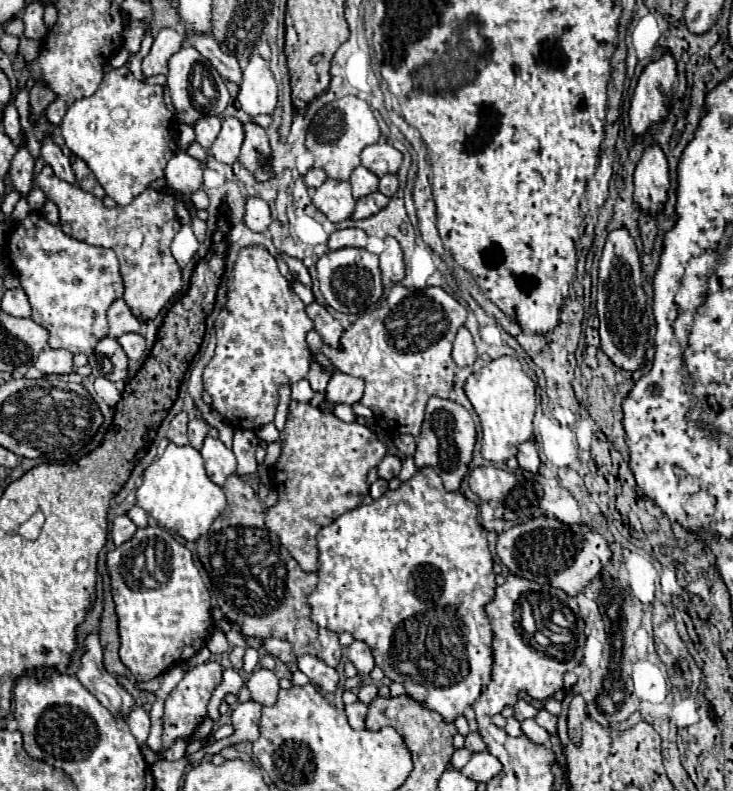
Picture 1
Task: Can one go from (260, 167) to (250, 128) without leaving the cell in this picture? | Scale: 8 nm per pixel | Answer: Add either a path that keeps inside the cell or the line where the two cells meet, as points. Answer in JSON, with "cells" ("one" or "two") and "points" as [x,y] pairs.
{"cells":"one","points":[[250,156]]}

